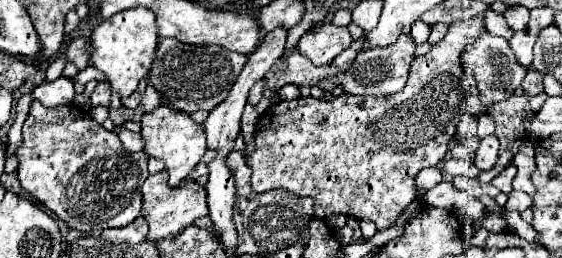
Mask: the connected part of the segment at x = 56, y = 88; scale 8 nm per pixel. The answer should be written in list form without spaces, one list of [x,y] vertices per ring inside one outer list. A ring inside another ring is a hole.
[[[61,76],[53,82],[41,82],[39,86],[35,86],[31,90],[31,96],[39,100],[43,106],[63,106],[73,102],[75,90],[73,90],[73,82]]]

